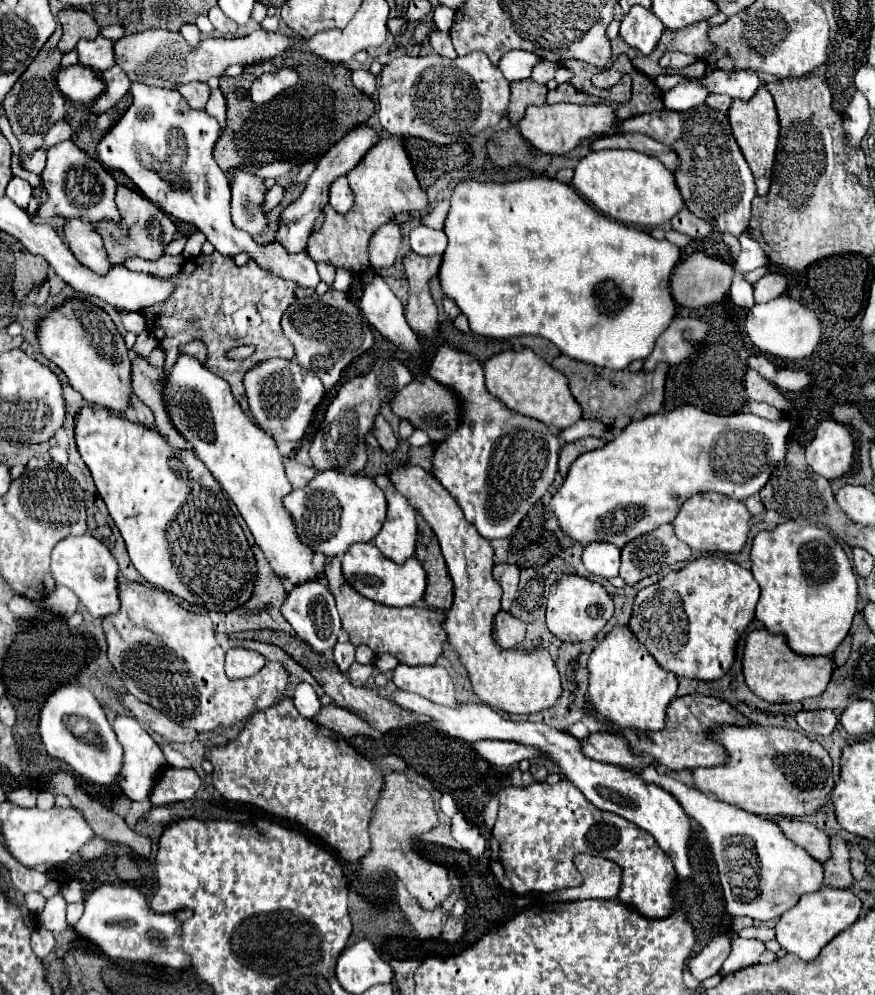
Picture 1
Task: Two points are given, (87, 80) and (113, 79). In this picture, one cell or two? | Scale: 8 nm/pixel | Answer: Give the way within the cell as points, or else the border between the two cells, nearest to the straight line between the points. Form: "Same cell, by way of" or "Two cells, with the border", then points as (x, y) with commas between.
Two cells, with the border (89, 105), (94, 100), (97, 100), (98, 96), (101, 96), (104, 91), (104, 83), (100, 80), (99, 73)

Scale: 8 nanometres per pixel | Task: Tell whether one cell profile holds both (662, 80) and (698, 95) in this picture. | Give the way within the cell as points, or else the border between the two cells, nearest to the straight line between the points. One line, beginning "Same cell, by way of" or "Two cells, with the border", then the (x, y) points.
Two cells, with the border (663, 93), (669, 92), (678, 84), (683, 84), (692, 80)

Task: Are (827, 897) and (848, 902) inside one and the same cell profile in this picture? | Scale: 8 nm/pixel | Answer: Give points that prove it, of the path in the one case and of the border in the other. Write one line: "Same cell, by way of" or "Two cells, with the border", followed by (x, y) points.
Same cell, by way of (838, 895)

